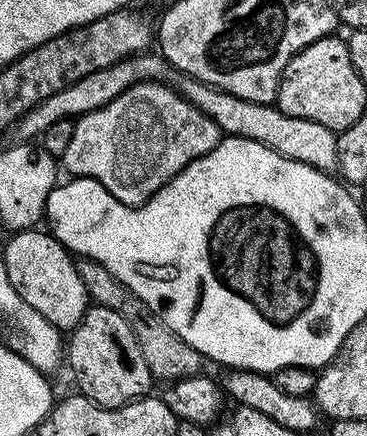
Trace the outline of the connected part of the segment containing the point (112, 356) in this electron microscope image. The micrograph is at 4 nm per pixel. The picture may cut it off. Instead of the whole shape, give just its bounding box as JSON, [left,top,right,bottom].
[67,306,155,408]

